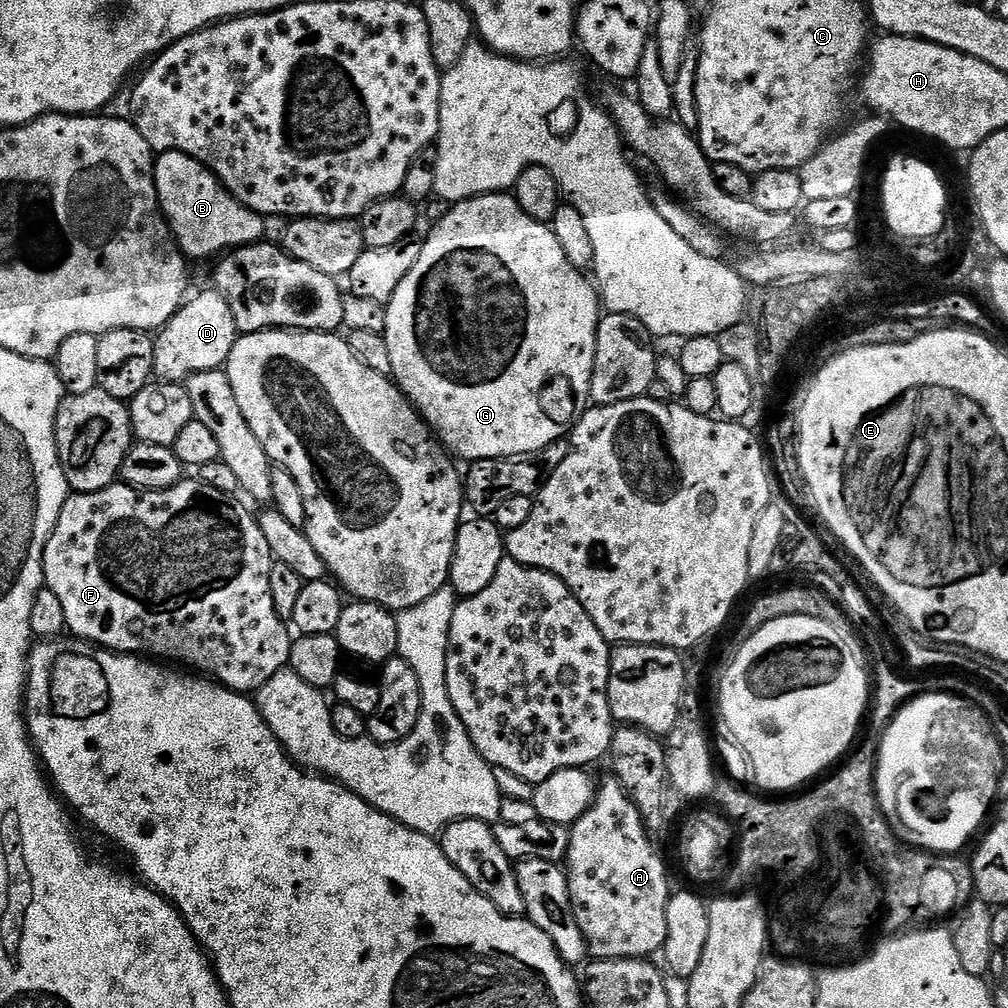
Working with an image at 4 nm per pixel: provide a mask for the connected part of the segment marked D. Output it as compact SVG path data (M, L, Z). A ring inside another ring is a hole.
M215 290L194 296L180 305L170 322L159 329L155 337L154 376L157 381L178 384L187 382L199 372L223 369L230 358L230 350L234 350L238 333L226 300Z

